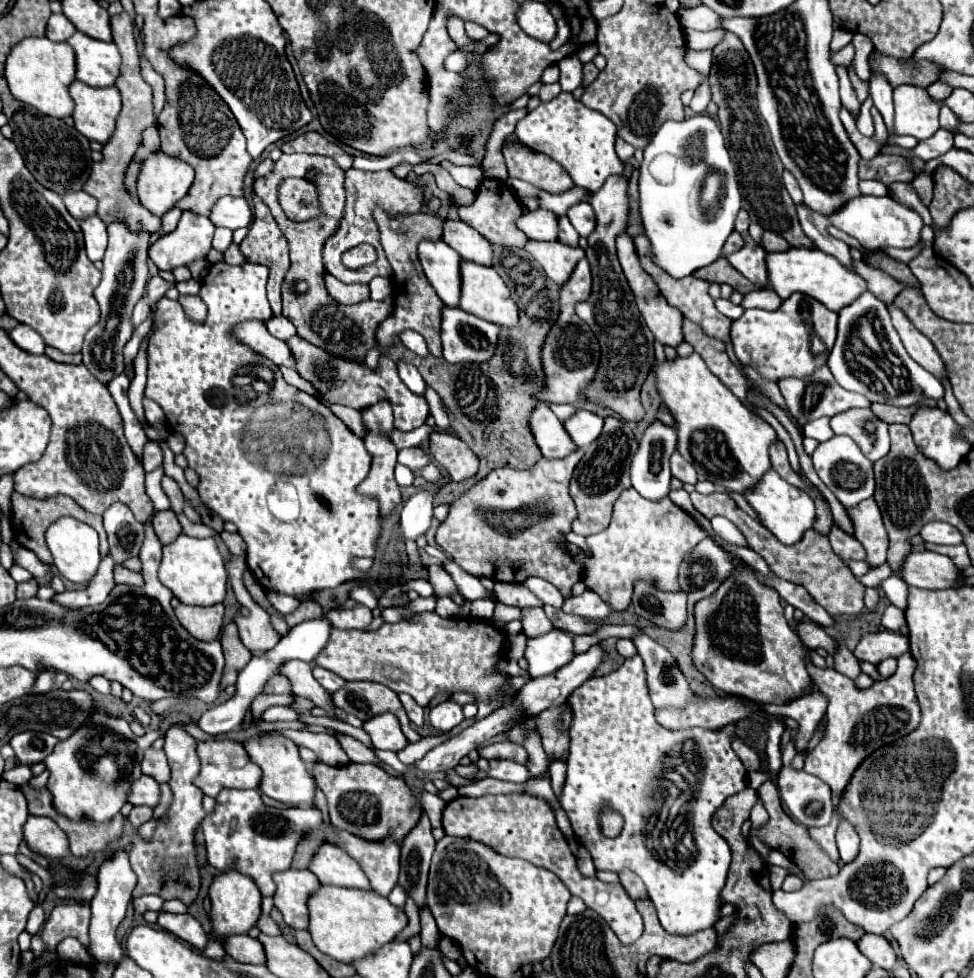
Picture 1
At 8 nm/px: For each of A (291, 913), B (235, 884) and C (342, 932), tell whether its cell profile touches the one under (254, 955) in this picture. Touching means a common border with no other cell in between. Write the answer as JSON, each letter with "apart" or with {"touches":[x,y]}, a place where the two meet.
{"A":"apart","B":{"touches":[228,935]},"C":"apart"}

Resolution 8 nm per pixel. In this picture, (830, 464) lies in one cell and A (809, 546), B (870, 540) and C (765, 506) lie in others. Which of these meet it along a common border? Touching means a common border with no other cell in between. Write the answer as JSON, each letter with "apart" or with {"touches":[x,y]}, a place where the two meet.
{"A":"apart","B":{"touches":[859,503]},"C":"apart"}

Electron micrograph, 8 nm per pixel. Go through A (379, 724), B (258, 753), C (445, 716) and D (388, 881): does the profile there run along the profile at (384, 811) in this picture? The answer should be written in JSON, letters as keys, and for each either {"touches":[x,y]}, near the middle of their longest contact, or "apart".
{"A":"apart","B":{"touches":[312,775]},"C":"apart","D":{"touches":[362,838]}}

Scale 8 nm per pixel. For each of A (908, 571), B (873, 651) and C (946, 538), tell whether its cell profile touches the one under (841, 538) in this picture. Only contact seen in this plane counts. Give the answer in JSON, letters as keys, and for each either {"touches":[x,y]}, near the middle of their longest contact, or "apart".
{"A":"apart","B":"apart","C":"apart"}

